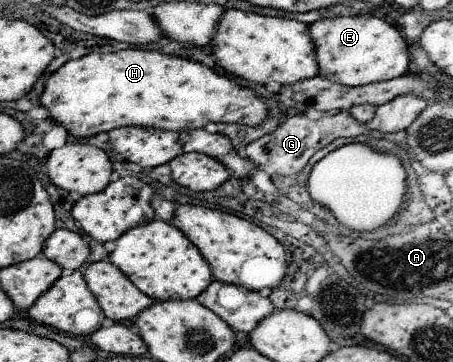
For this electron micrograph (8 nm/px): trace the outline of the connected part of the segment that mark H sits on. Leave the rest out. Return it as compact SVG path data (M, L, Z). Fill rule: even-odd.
M124 49L115 53L88 54L78 59L71 59L63 64L57 71L55 71L47 80L44 90L40 96L40 103L49 110L50 120L54 124L63 125L70 135L73 135L76 140L88 140L91 136L95 136L100 132L109 132L113 129L120 129L121 127L143 127L152 129L161 129L166 131L180 131L183 129L203 129L208 122L215 123L243 123L248 125L259 125L261 121L267 116L267 106L265 104L265 96L259 98L255 96L253 89L239 86L237 82L231 82L229 77L216 74L211 68L208 68L203 63L198 63L190 59L184 59L179 56L172 56L171 54L162 54L157 49Z

